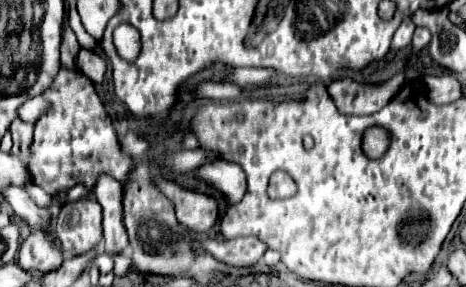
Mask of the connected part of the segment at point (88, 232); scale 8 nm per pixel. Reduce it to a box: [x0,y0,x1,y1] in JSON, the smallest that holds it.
[56,196,102,256]

